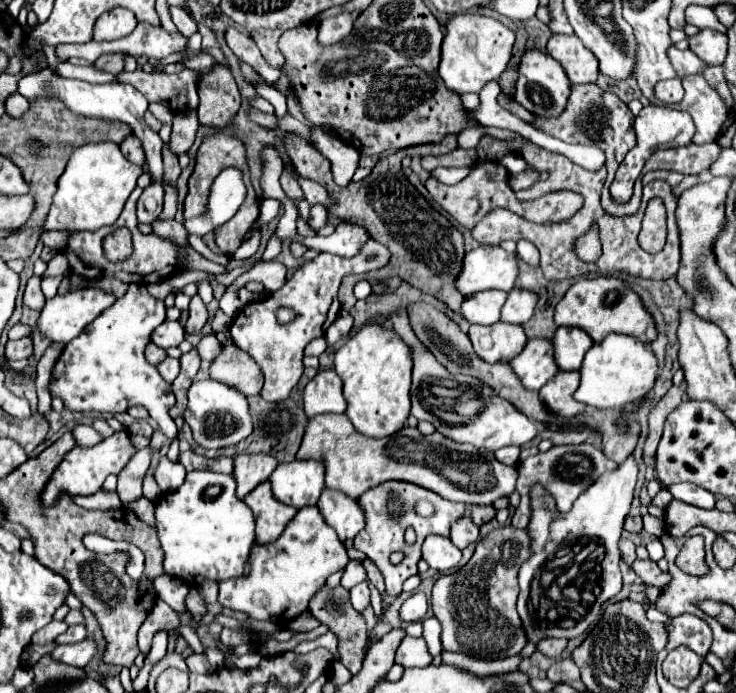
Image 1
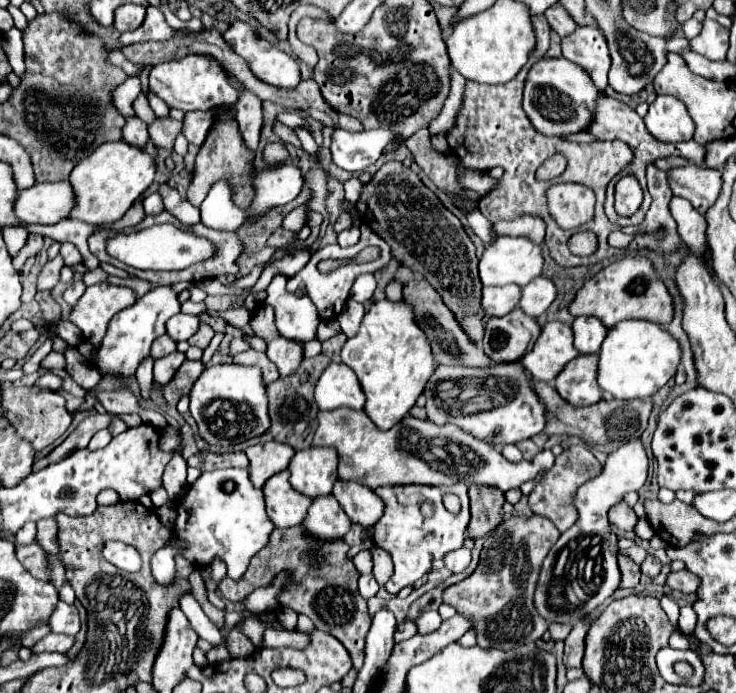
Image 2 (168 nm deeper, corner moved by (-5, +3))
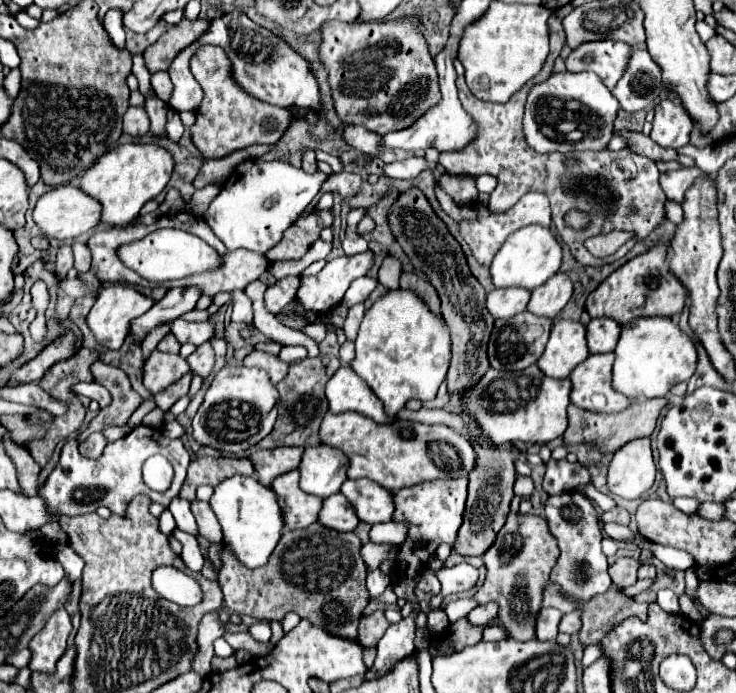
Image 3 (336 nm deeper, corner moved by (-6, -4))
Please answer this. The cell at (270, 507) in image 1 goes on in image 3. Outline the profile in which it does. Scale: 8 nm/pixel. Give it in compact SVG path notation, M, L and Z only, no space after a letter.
M298 470L290 474L282 474L272 482L272 490L278 496L278 504L282 508L284 528L302 530L318 520L318 512L322 508L322 498L314 498L298 488Z

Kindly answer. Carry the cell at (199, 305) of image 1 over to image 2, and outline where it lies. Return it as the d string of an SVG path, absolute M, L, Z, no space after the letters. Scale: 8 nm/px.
M201 323L201 325L199 325L199 331L189 339L189 343L195 345L195 347L199 347L199 349L207 349L209 341L213 339L213 335L215 335L215 331L213 331L209 325Z

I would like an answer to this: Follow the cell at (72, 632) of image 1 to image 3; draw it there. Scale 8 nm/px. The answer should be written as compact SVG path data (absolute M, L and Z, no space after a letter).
M26 648L26 650L14 652L10 658L6 658L6 662L8 664L14 664L16 668L20 668L20 666L28 666L30 664L30 658L32 658L32 652L30 652L30 648Z

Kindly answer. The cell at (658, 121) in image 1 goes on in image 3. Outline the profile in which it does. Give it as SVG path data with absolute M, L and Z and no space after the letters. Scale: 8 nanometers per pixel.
M666 98L656 106L652 132L650 132L650 138L656 144L660 144L662 148L678 150L688 144L690 130L692 130L690 116L680 104L672 102L672 98Z

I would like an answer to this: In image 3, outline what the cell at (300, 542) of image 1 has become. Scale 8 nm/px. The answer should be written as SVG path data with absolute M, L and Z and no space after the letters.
M332 494L324 500L318 522L336 532L352 532L358 526L358 518L342 494Z

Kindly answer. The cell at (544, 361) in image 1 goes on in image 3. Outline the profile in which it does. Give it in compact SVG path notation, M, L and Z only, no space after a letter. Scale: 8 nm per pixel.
M556 320L546 350L536 364L548 378L568 378L588 354L586 328L574 320Z

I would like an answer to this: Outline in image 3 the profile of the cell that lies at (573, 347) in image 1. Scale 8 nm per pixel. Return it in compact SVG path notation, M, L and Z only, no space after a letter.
M594 318L586 326L586 340L590 354L612 352L618 342L620 326L612 318Z

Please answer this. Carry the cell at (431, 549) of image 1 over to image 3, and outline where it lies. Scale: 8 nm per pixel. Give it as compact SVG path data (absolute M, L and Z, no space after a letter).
M462 562L452 568L442 568L436 572L442 582L442 594L454 594L462 590L470 590L478 580L478 570L468 562Z

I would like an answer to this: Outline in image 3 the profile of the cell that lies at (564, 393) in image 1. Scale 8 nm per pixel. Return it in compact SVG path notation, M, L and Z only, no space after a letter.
M590 354L572 370L570 400L574 406L582 410L596 410L592 404L592 398L596 394L602 394L606 398L606 406L602 408L602 412L618 412L630 406L632 400L622 394L616 394L616 390L610 386L612 362L612 354Z

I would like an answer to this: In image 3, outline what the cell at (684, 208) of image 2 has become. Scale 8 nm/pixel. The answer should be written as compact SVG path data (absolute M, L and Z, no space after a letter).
M668 200L668 202L666 202L666 218L678 226L678 224L682 222L682 218L684 218L682 206L676 204L676 202L670 202L670 200Z

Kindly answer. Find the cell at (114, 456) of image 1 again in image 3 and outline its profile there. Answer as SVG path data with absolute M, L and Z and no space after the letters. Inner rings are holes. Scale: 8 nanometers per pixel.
M142 424L142 426L134 428L126 438L120 438L120 440L108 444L104 448L104 454L96 460L84 458L78 452L76 440L68 440L66 446L62 448L58 466L52 470L48 480L38 488L38 496L44 500L46 510L50 514L60 514L60 516L90 514L90 512L96 512L98 506L106 506L114 514L124 514L128 502L138 494L146 494L152 502L168 506L170 500L182 488L188 464L190 464L190 456L188 456L188 450L184 448L182 440L172 440L172 438L164 436L162 430L154 430L154 428ZM154 454L166 456L174 468L172 486L164 492L150 490L142 480L142 464L146 462L146 458L150 458Z

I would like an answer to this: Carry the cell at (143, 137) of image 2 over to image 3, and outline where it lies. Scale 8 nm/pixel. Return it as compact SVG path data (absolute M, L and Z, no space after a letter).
M128 108L124 114L124 132L130 136L144 136L148 134L148 118L146 118L146 110L144 108Z

